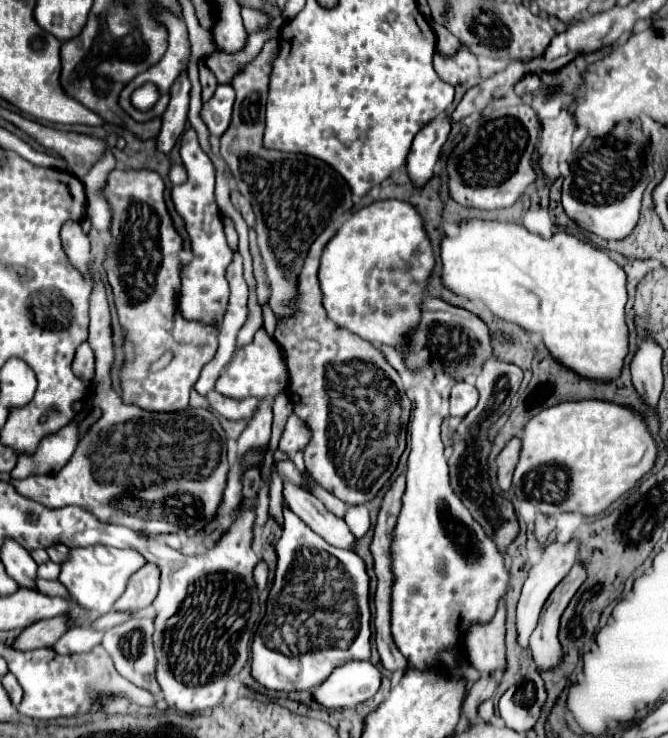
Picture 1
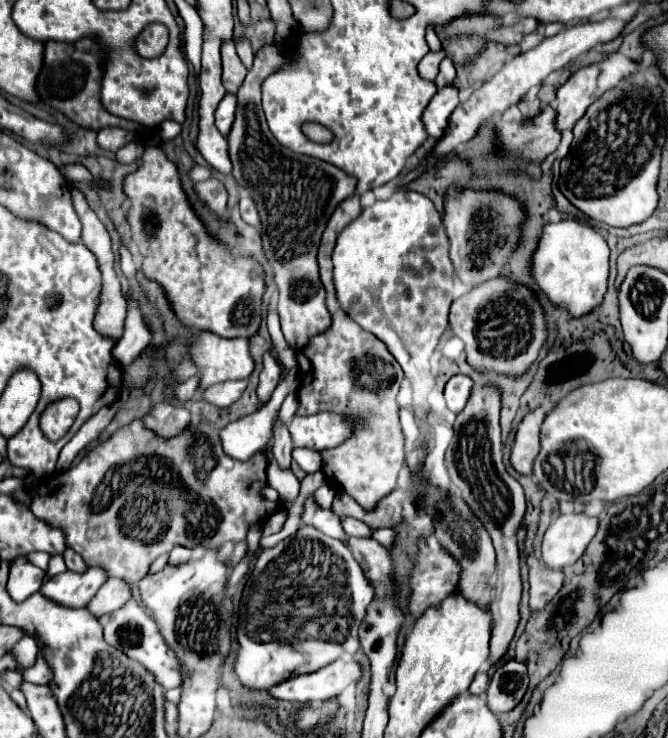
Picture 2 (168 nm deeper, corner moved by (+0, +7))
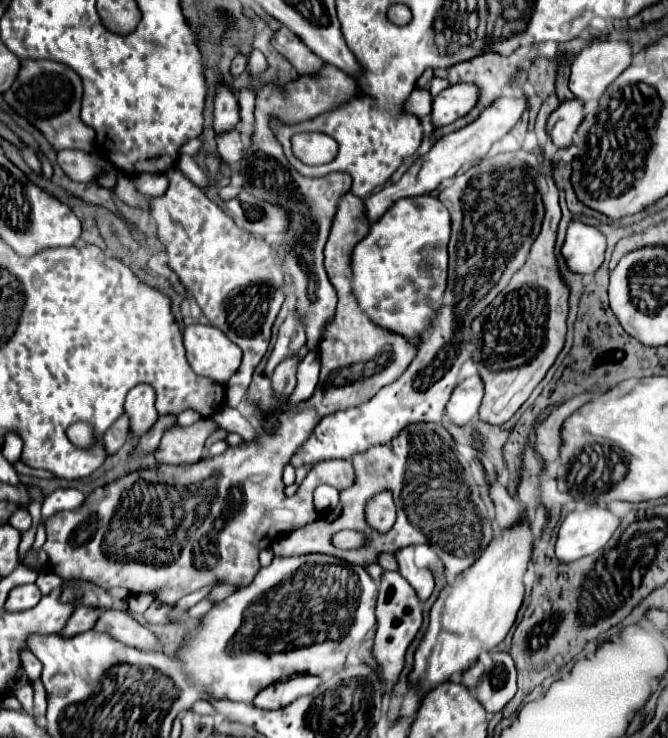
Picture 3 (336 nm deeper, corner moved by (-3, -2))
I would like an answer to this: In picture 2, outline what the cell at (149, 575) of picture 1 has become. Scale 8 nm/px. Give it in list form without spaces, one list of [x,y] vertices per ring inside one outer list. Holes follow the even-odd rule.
[[[108,580],[106,584],[100,586],[100,590],[96,592],[96,596],[86,604],[86,608],[94,614],[94,616],[102,616],[108,612],[114,612],[116,608],[120,608],[120,604],[128,602],[132,598],[130,586],[124,584],[124,580]]]

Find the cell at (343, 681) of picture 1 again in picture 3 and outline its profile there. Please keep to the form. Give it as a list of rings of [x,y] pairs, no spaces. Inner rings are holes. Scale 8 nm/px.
[[[299,675],[289,681],[281,681],[281,683],[265,687],[253,699],[253,705],[261,707],[261,709],[281,709],[283,705],[289,705],[297,697],[313,693],[319,687],[319,683],[321,683],[321,679],[311,677],[311,675]]]

